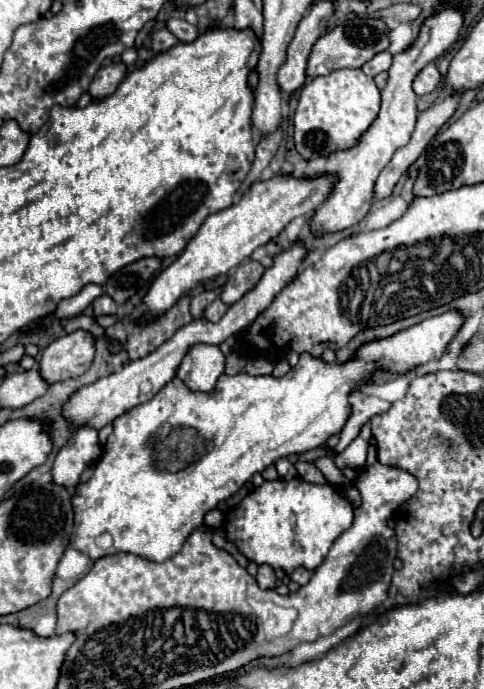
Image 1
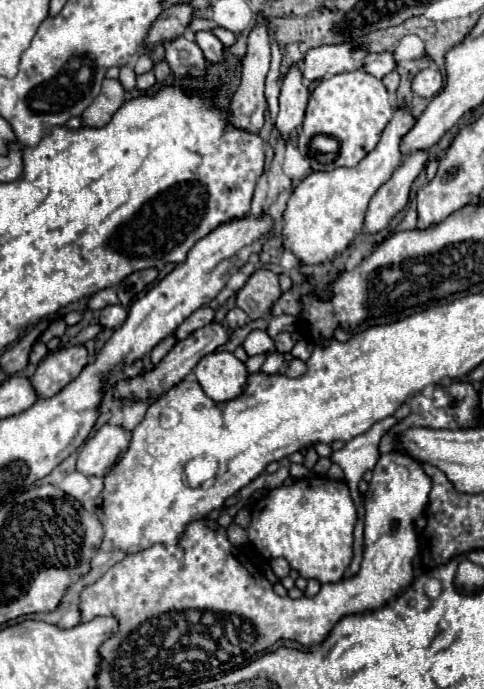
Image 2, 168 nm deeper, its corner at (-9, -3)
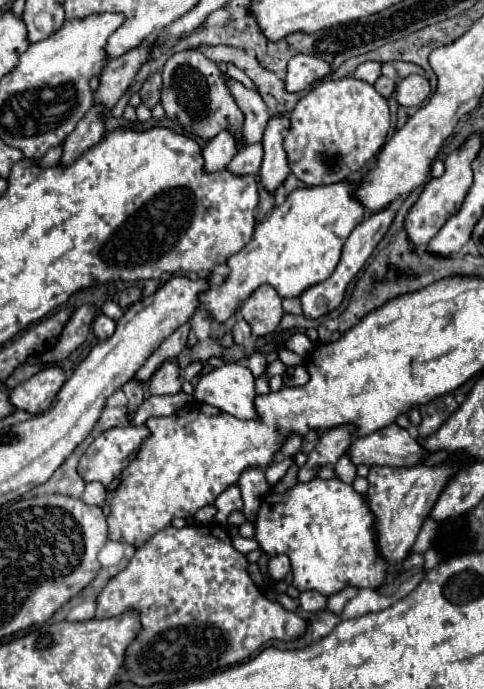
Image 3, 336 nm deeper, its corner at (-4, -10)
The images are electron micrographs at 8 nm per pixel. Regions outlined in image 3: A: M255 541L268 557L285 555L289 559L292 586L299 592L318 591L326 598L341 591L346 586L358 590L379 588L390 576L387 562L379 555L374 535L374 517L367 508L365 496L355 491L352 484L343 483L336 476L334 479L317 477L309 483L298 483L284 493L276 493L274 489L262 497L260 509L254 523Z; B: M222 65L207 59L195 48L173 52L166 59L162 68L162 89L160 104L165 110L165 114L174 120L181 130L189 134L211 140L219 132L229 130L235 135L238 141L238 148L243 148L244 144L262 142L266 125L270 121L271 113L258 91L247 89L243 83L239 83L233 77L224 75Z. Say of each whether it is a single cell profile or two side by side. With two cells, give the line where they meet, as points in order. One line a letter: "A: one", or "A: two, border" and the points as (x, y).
A: one
B: two, border (224, 75), (223, 81), (230, 92), (230, 96), (243, 115), (241, 139), (244, 143)

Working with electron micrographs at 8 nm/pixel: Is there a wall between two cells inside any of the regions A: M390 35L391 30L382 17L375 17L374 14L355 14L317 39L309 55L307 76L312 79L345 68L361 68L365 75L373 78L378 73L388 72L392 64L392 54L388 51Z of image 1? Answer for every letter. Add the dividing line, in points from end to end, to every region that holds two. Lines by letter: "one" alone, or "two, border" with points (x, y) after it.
A: two, border (387, 51), (377, 52), (359, 67)

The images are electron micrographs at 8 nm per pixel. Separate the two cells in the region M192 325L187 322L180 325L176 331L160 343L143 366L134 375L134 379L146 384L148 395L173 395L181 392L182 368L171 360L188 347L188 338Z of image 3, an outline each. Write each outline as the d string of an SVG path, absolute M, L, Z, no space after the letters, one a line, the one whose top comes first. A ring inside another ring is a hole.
M189 322L180 325L180 327L177 328L171 336L167 337L163 343L160 343L160 347L147 358L147 361L145 361L143 366L139 368L139 371L135 373L134 379L138 379L146 384L161 364L165 363L165 361L176 359L185 347L188 347L188 338L192 330L192 325Z
M165 361L146 383L148 395L173 395L181 392L182 368L176 363Z

